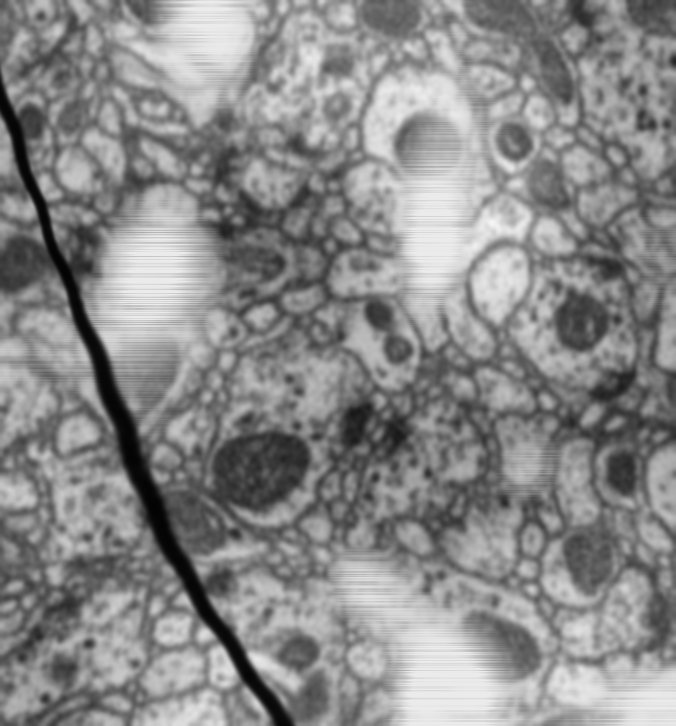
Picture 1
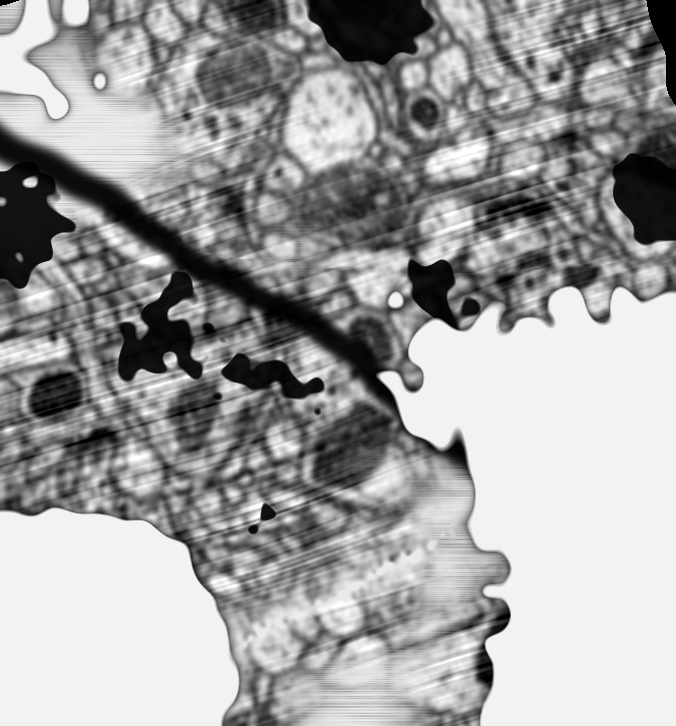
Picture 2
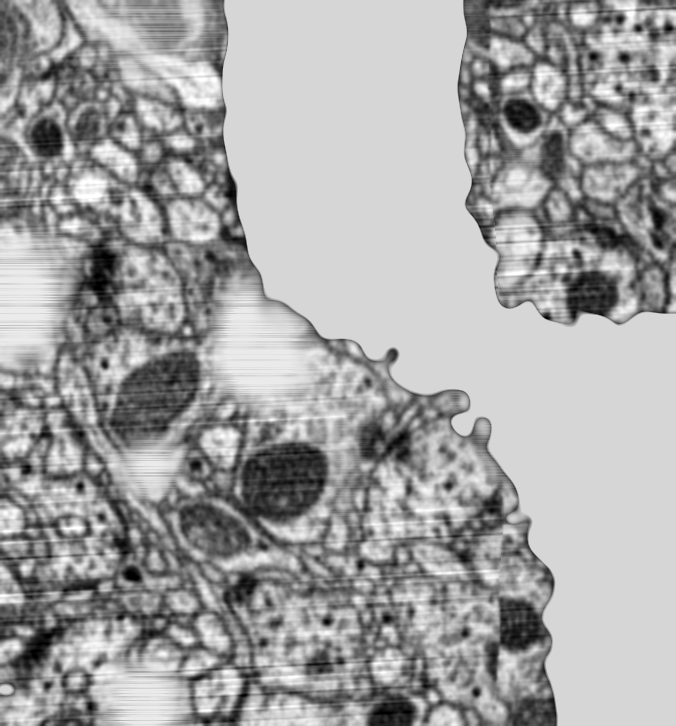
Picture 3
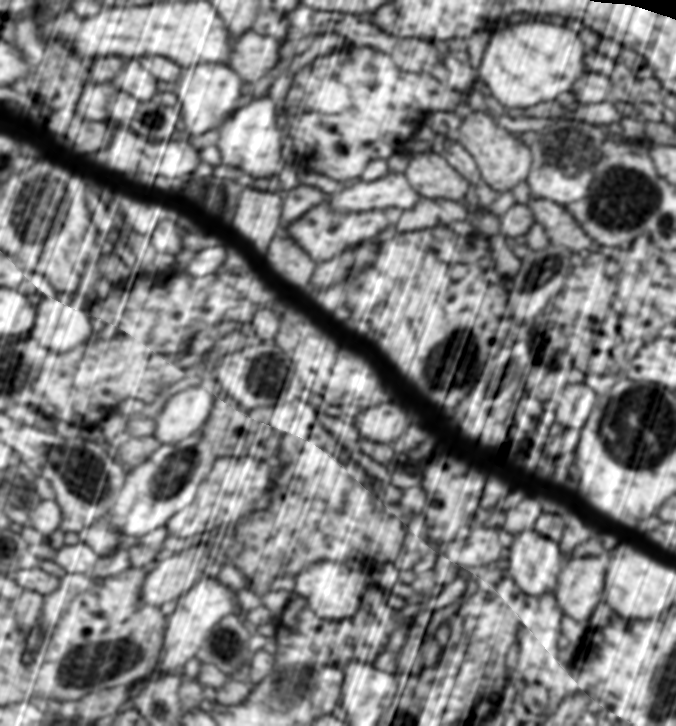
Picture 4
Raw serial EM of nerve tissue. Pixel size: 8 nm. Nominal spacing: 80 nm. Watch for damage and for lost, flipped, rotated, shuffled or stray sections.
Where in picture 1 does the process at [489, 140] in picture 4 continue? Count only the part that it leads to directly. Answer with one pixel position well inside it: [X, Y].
[577, 501]

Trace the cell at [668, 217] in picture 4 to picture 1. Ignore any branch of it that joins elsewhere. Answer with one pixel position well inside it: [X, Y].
[628, 621]

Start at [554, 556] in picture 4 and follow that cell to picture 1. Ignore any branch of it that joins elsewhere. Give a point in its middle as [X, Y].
[175, 628]

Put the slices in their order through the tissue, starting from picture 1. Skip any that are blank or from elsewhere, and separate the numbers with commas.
1, 3, 2, 4

